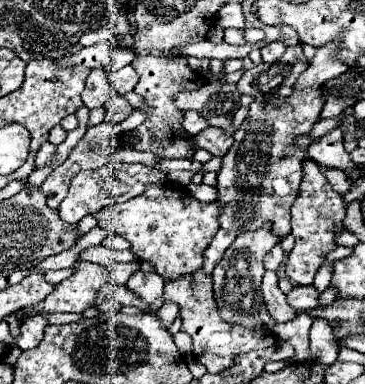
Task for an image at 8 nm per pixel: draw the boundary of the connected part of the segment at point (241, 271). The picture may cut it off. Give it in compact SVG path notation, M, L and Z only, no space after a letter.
M265 223L257 231L245 231L241 233L231 247L225 251L221 263L213 271L213 289L215 289L215 299L221 311L221 317L229 323L243 325L243 327L255 327L255 329L265 329L271 331L275 327L275 321L267 313L263 293L261 293L261 279L265 273L263 267L263 257L265 253L281 243L279 235L271 233L271 223Z

